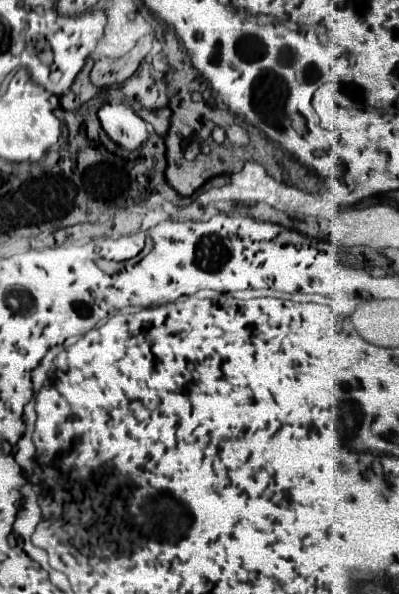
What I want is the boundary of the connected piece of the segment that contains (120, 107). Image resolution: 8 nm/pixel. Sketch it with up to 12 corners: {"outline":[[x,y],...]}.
{"outline":[[124,102],[106,104],[98,118],[126,150],[148,138],[146,122]]}

